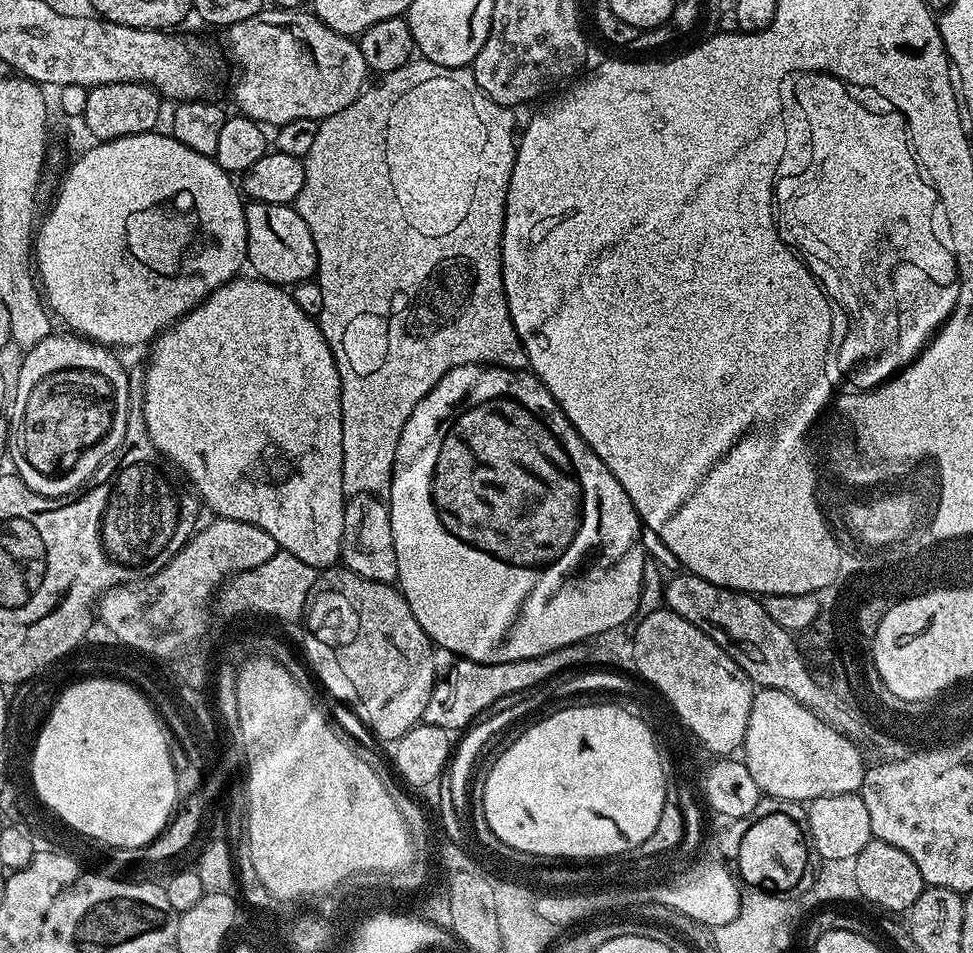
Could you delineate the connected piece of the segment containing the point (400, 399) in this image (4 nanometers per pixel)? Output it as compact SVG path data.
M416 58L398 70L383 73L377 80L380 80L377 84L369 83L360 96L350 102L350 106L346 106L346 110L338 110L338 114L319 121L314 146L310 146L307 156L303 157L304 181L294 207L302 222L310 226L314 250L318 250L318 266L314 277L322 290L322 314L318 317L318 323L334 354L340 375L344 491L348 496L364 492L368 496L383 497L392 481L394 454L398 450L402 426L406 426L406 418L410 418L414 406L418 406L418 402L422 402L422 398L434 390L436 383L450 370L467 364L498 364L501 368L527 369L528 351L522 346L518 330L514 330L514 322L510 318L500 257L506 194L518 143L514 135L517 128L516 120L512 117L513 109L491 100L478 86L471 67L447 68Z

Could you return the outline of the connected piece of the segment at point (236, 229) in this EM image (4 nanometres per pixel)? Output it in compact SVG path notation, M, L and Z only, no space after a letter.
M150 131L97 142L90 151L79 153L73 160L76 161L69 166L68 173L60 184L60 193L53 198L52 205L48 208L48 217L41 224L39 221L34 232L34 272L47 307L64 319L64 324L68 327L65 329L81 338L87 338L91 343L103 344L113 350L132 348L135 344L147 345L171 324L181 320L190 309L197 308L211 292L233 279L240 267L245 267L248 258L245 201L238 191L237 181L235 184L232 181L235 179L222 171L213 157L198 154L190 150L190 146L182 146L182 142L175 140L172 135L163 136Z

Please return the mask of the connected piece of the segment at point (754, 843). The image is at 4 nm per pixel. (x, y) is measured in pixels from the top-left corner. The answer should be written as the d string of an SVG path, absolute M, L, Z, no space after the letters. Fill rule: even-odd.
M774 813L756 818L747 825L739 856L736 859L738 874L746 874L752 882L770 886L792 886L802 872L802 866L810 866L810 846L802 846L805 829L783 813Z

